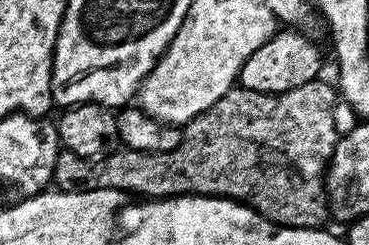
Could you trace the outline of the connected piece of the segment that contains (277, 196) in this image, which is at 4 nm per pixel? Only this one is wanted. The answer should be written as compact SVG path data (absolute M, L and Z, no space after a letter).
M316 77L305 85L297 85L297 89L289 89L280 95L266 95L250 91L238 85L231 88L230 91L219 98L217 102L209 109L202 111L197 117L193 117L182 128L183 140L177 145L177 149L168 151L138 151L123 147L113 152L112 155L106 155L104 159L86 159L77 157L77 153L66 149L60 150L55 166L54 186L61 191L88 191L89 189L117 189L118 191L131 195L144 195L142 198L147 201L156 199L169 199L181 195L210 195L217 199L234 199L236 203L245 203L253 208L261 217L265 217L276 227L314 227L322 228L325 221L328 222L328 199L326 191L326 181L324 176L327 174L327 166L333 157L334 147L337 145L340 134L337 125L333 125L333 109L337 102L337 91L334 86L322 83L322 78Z

